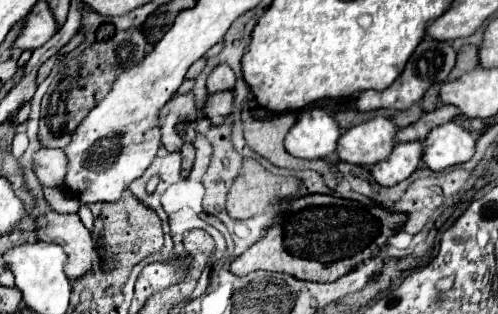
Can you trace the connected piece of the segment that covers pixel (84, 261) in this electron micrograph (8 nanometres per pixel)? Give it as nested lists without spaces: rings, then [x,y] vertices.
[[[50,210],[38,216],[38,238],[42,242],[62,246],[62,250],[68,254],[64,270],[70,282],[82,278],[96,264],[98,244],[80,222],[78,214],[58,214]]]

